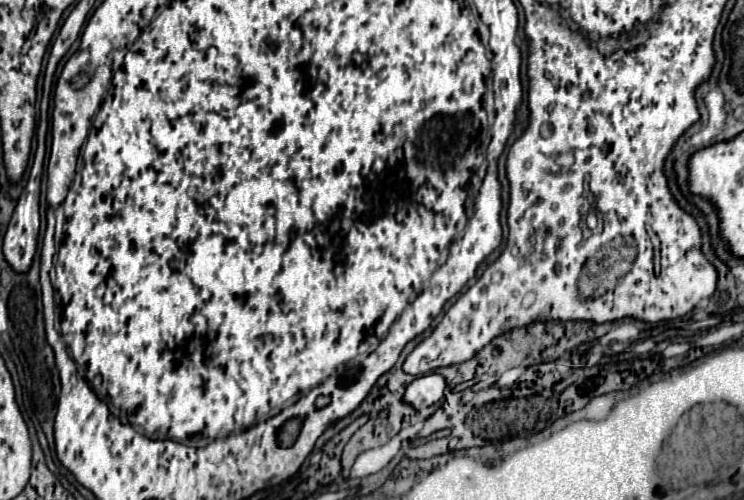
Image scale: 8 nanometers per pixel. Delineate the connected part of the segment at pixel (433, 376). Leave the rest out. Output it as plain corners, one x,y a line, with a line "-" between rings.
429,373
423,377
417,377
405,391
405,401
413,405
415,409
421,409
423,405
433,405
443,397
445,391
445,377
439,373

